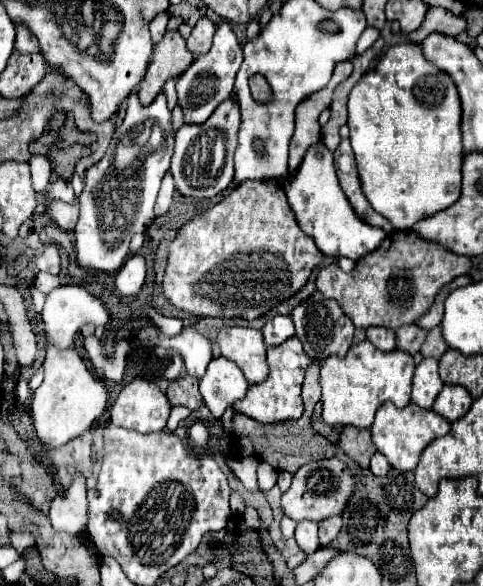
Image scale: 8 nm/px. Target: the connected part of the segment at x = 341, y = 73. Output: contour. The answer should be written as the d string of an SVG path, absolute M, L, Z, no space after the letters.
M349 60L339 62L339 66L335 66L335 72L329 84L323 90L299 102L299 106L295 108L295 134L291 138L291 148L289 148L289 172L295 172L307 148L321 140L321 126L317 118L331 104L333 90L337 88L337 84L341 84L351 74L351 70L353 70L353 64Z

